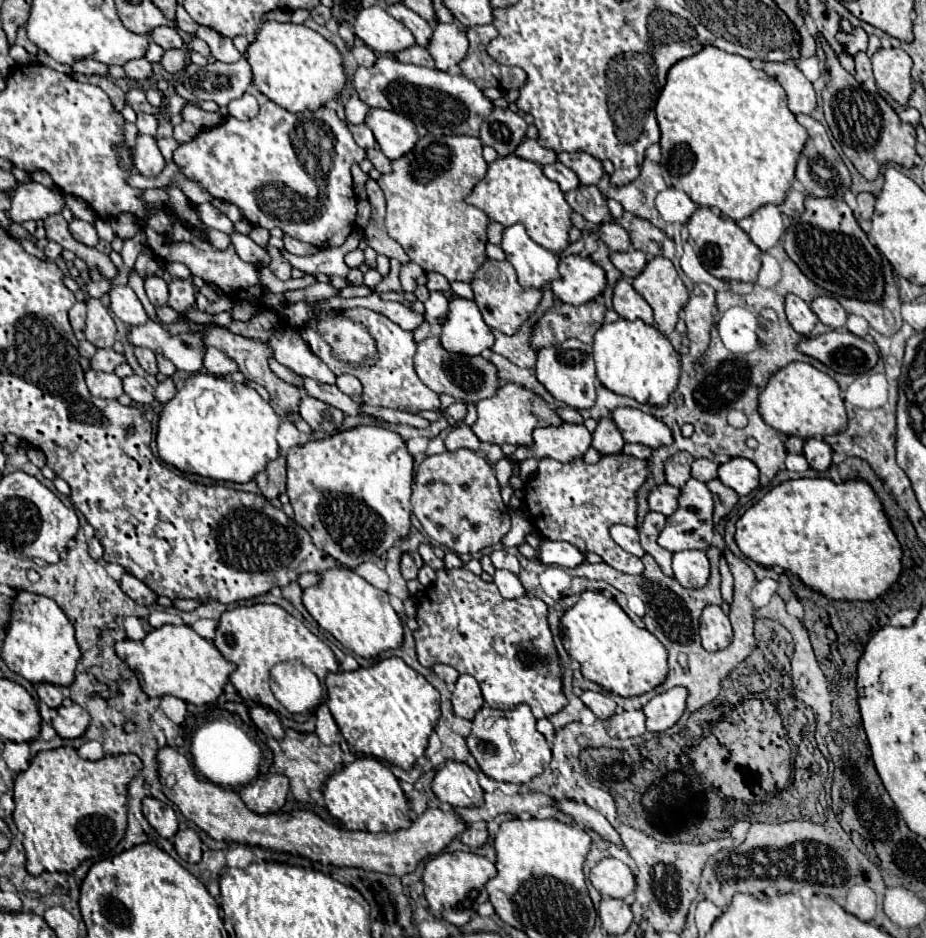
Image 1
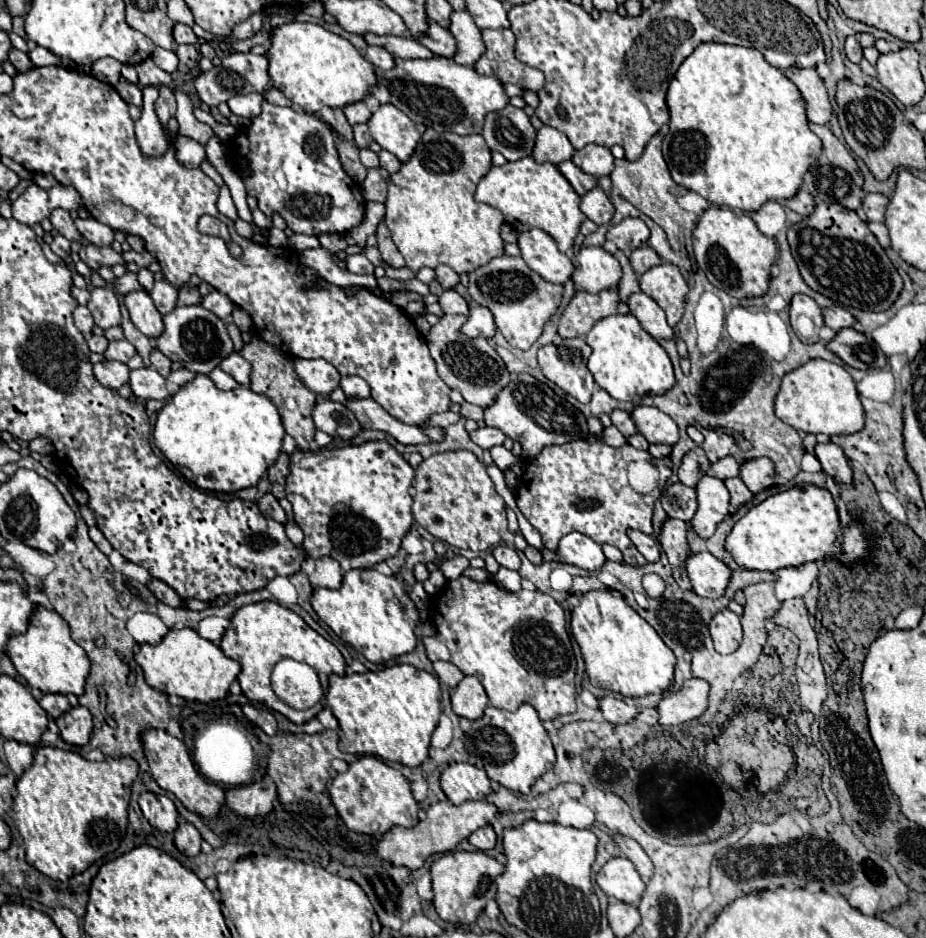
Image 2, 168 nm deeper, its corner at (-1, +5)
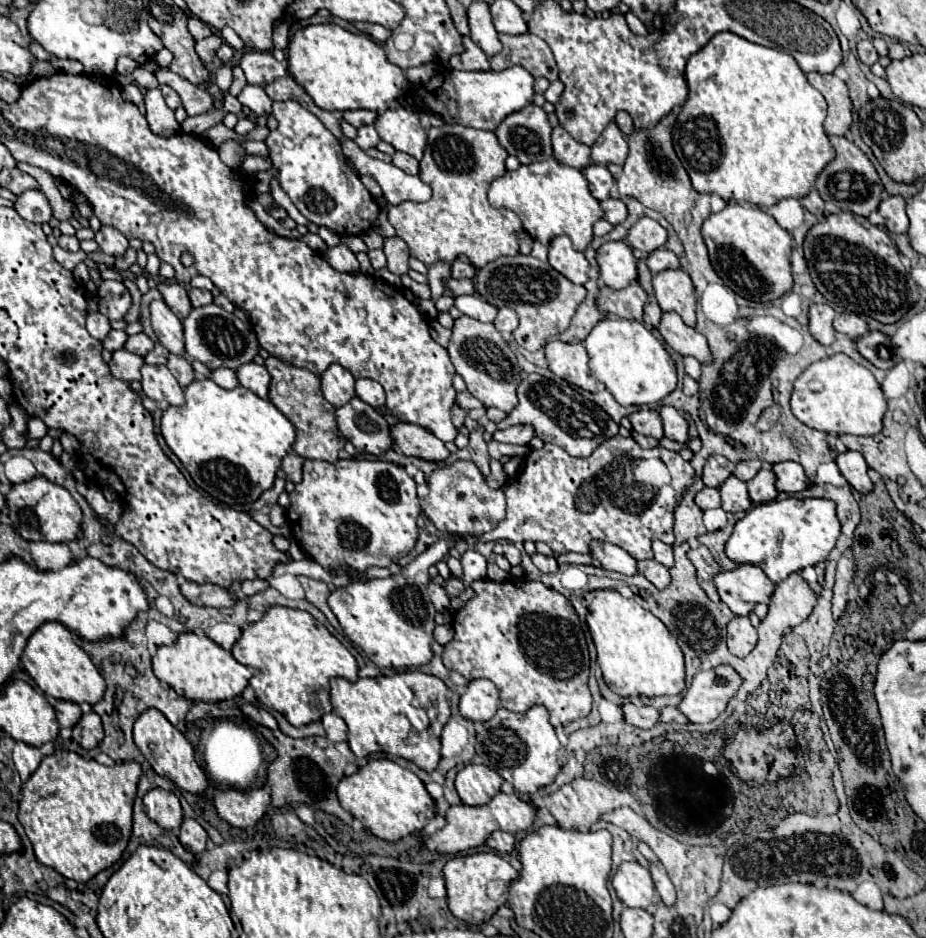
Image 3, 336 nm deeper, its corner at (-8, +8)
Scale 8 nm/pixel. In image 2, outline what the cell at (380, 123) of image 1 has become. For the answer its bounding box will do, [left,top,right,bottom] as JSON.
[368,105,420,163]

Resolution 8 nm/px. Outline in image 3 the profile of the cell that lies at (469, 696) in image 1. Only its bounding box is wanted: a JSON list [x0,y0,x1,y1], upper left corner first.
[459,678,499,722]

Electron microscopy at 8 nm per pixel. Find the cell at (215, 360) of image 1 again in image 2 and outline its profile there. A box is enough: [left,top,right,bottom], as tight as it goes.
[220,353,252,387]

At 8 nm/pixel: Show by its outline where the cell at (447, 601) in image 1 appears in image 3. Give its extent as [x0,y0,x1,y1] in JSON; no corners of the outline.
[443,580,591,726]

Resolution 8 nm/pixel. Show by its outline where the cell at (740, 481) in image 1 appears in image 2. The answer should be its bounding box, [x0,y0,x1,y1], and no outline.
[740,457,776,493]

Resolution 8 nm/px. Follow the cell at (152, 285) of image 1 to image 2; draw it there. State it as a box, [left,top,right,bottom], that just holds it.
[150,279,178,315]

